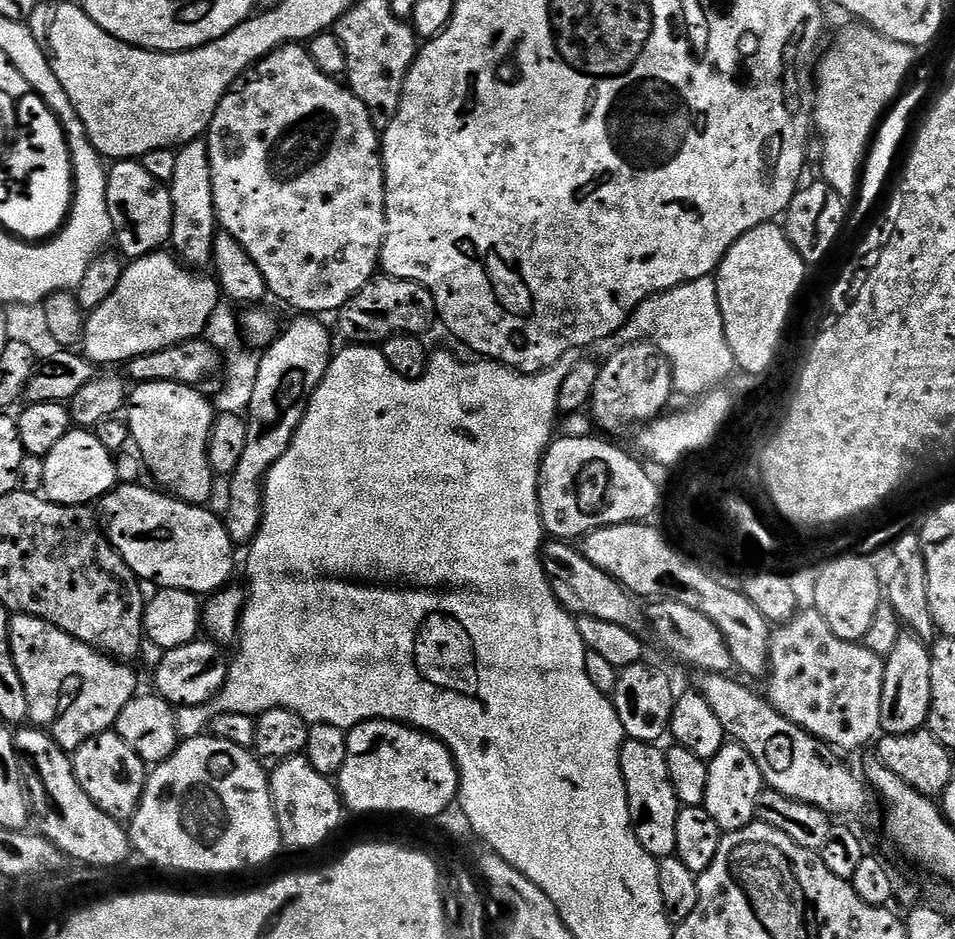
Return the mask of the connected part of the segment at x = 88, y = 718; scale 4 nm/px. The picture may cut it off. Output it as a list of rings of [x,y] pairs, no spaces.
[[[13,615],[10,631],[12,657],[28,694],[30,720],[35,727],[54,737],[58,746],[69,754],[75,754],[87,740],[115,729],[116,720],[122,710],[126,710],[128,703],[138,694],[139,688],[136,687],[139,686],[140,680],[132,666],[101,652],[98,648],[83,644],[81,640],[75,640],[70,634],[33,616]]]

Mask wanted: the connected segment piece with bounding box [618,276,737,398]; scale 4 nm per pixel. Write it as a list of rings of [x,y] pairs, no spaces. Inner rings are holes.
[[[712,276],[686,282],[669,292],[659,292],[657,296],[643,300],[620,329],[618,340],[624,346],[641,342],[654,344],[672,363],[675,391],[685,392],[691,398],[713,391],[723,385],[720,383],[731,372],[737,371],[730,342],[726,342],[720,298]]]

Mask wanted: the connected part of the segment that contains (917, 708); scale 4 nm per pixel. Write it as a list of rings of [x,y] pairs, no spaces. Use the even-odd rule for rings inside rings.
[[[915,634],[901,635],[894,650],[886,657],[884,678],[883,731],[890,736],[901,736],[921,731],[927,725],[932,709],[930,666],[932,653],[929,645]]]

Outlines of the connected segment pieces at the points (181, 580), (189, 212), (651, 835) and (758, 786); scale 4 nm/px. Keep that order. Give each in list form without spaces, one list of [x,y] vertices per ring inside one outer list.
[[[124,482],[103,498],[102,527],[108,533],[108,541],[116,547],[118,554],[122,554],[137,578],[142,582],[153,580],[157,589],[173,588],[197,594],[215,594],[221,591],[236,572],[237,545],[228,532],[227,523],[221,517],[219,520],[211,512],[211,507],[187,504],[167,491],[152,488]]]
[[[207,139],[191,140],[176,152],[176,157],[178,166],[174,168],[174,178],[170,185],[174,202],[174,222],[170,244],[185,265],[196,270],[204,270],[211,265],[212,251],[218,242],[216,202]]]
[[[625,739],[620,747],[622,774],[628,791],[628,805],[632,810],[632,822],[636,837],[650,855],[657,858],[676,856],[680,841],[680,809],[682,807],[674,782],[670,778],[670,766],[665,749],[655,743],[647,744]]]
[[[725,743],[708,765],[708,790],[703,807],[720,827],[721,833],[741,832],[757,819],[760,793],[765,791],[764,774],[758,762],[738,743]]]

